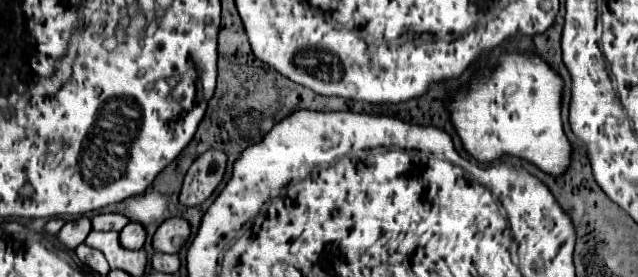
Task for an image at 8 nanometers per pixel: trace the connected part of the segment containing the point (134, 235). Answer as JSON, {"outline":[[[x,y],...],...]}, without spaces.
{"outline":[[[128,223],[120,231],[120,243],[128,249],[140,249],[146,241],[146,229],[140,223]]]}

